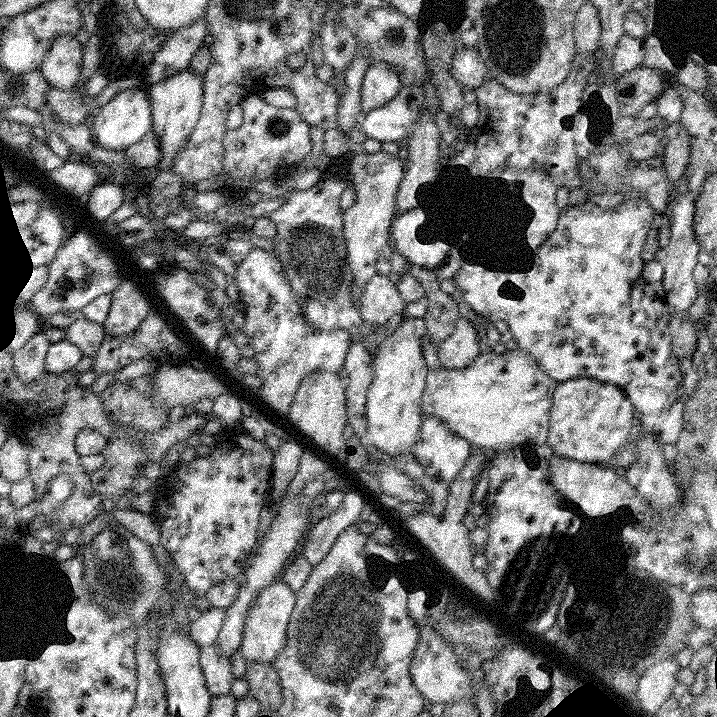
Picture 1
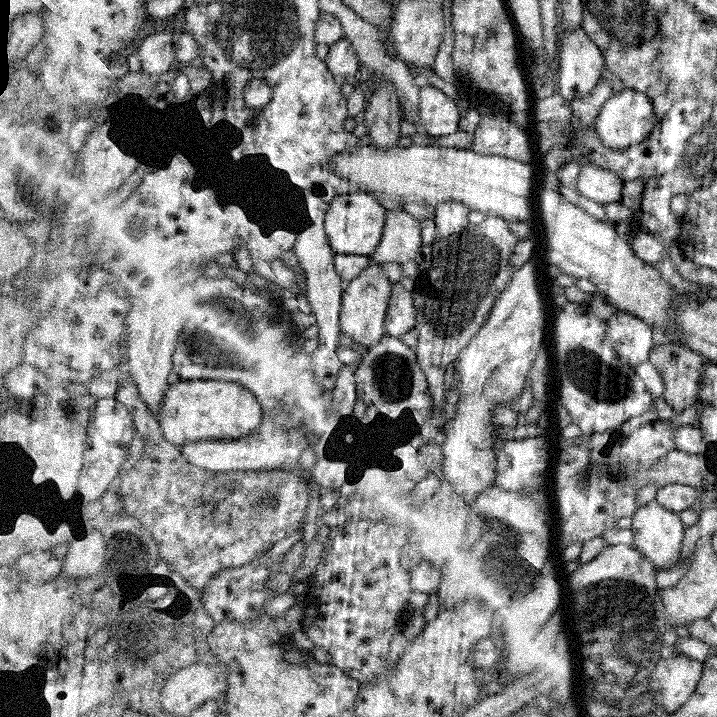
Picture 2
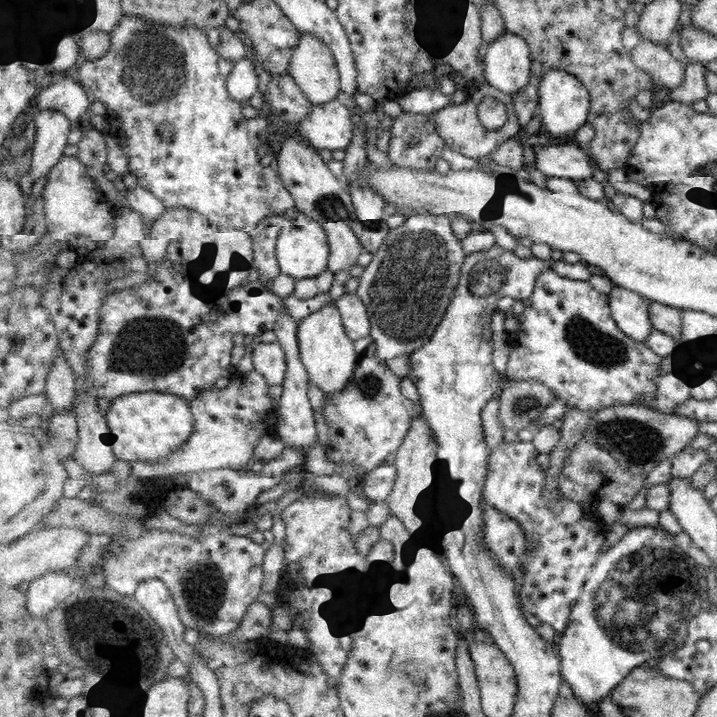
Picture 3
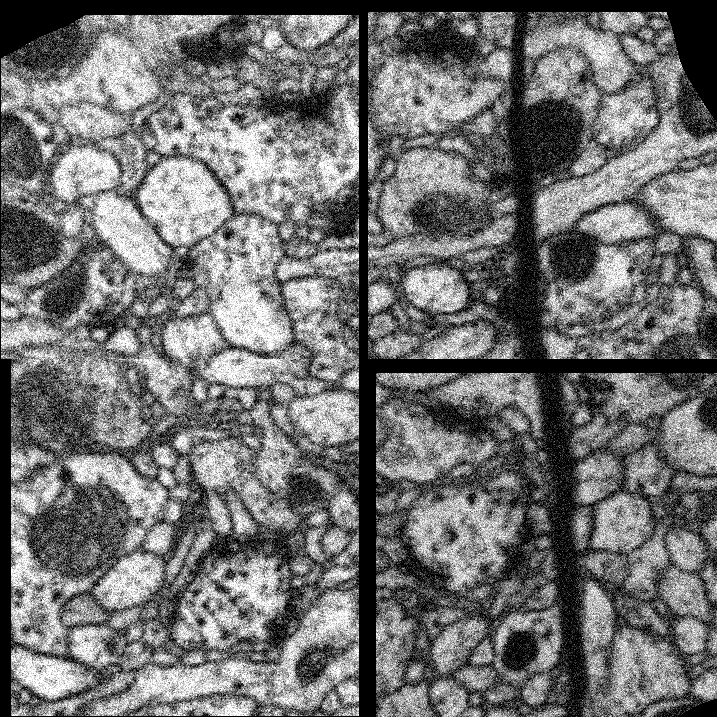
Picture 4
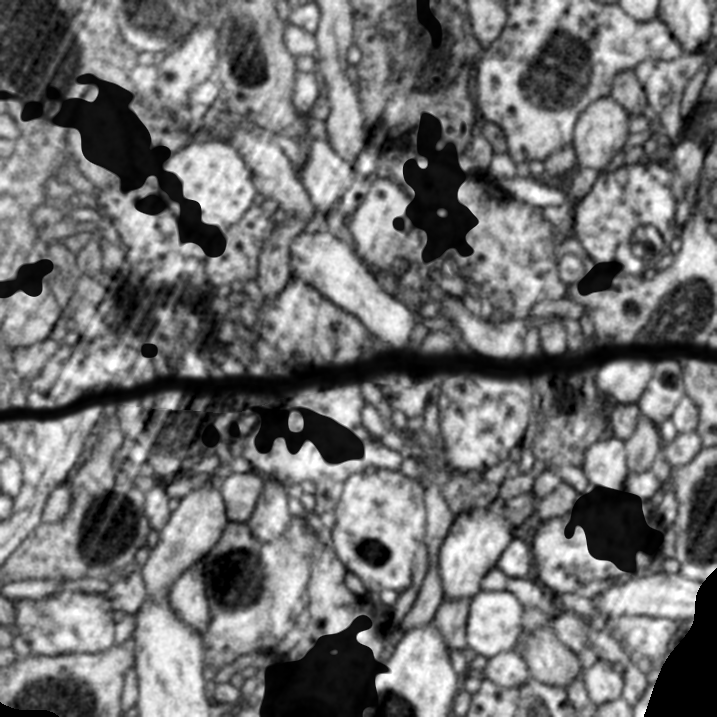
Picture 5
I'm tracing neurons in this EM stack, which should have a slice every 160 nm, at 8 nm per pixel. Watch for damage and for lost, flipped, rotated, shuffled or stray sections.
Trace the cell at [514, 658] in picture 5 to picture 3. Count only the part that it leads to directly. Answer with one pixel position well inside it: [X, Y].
[660, 19]

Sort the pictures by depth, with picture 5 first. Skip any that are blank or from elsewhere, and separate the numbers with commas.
5, 4, 1, 3, 2

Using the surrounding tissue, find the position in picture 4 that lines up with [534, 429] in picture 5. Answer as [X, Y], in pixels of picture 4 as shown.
[496, 567]

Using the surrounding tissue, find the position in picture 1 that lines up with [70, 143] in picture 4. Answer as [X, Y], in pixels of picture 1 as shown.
[683, 507]

